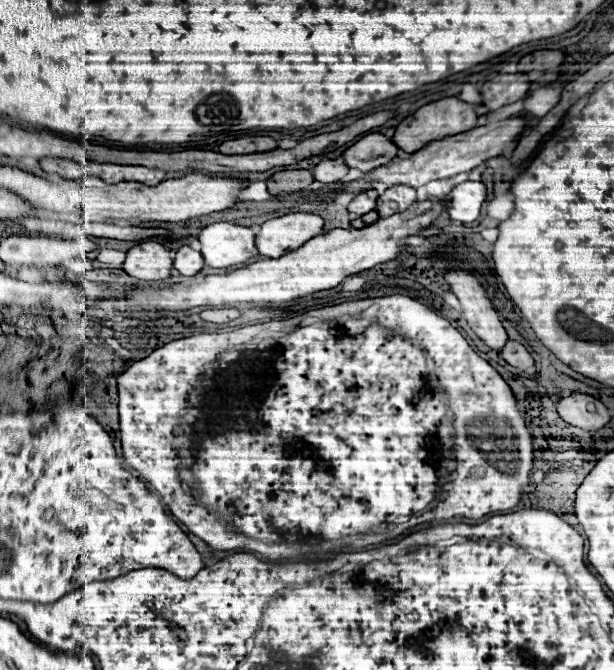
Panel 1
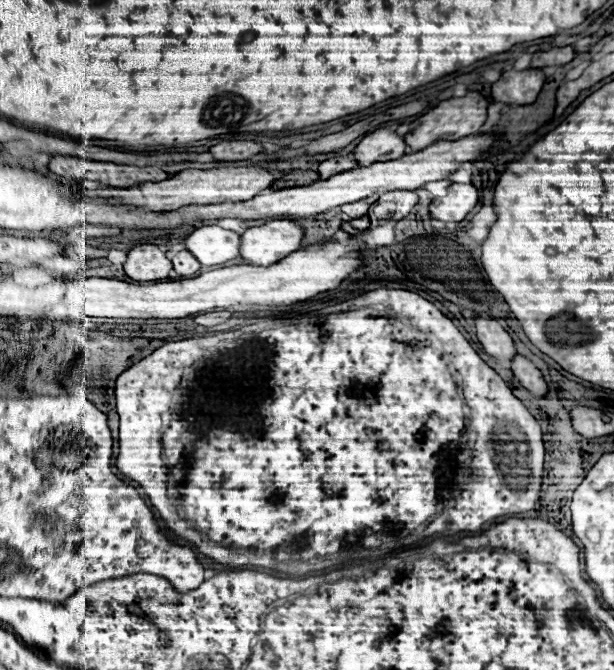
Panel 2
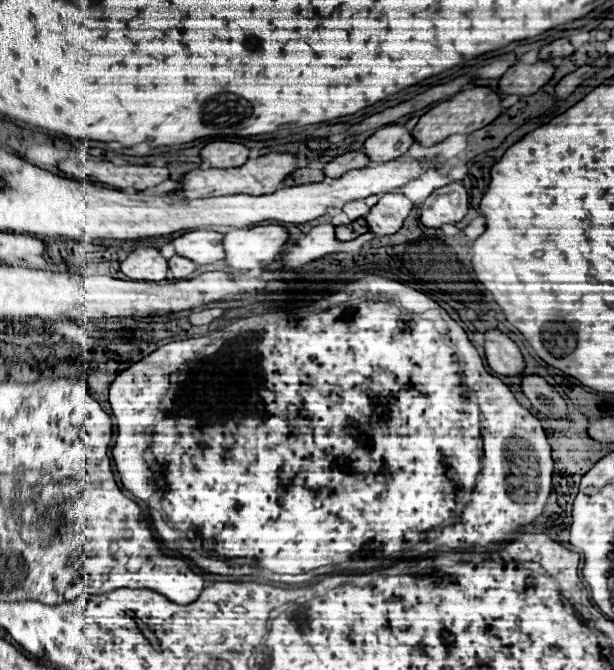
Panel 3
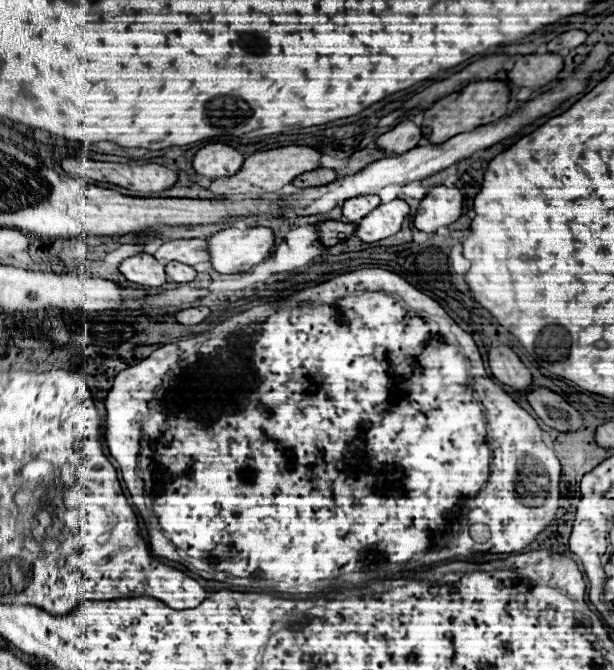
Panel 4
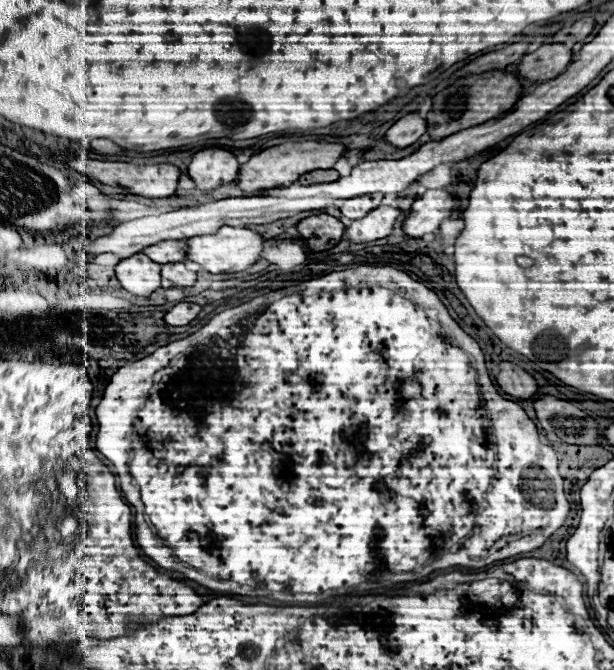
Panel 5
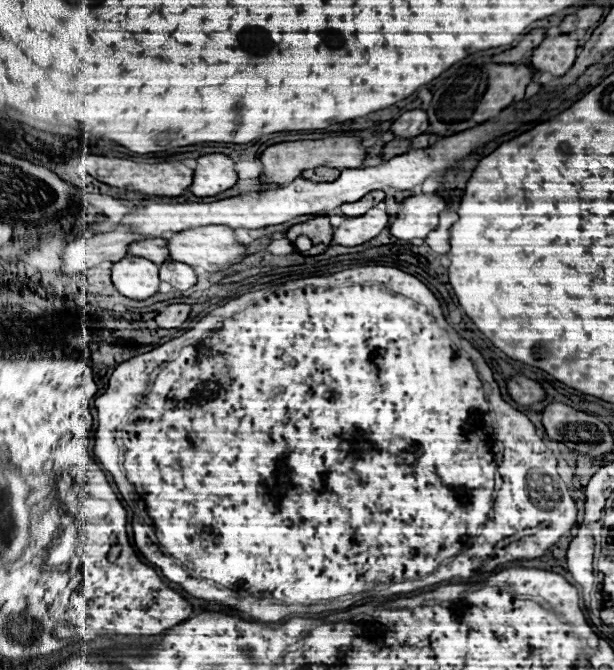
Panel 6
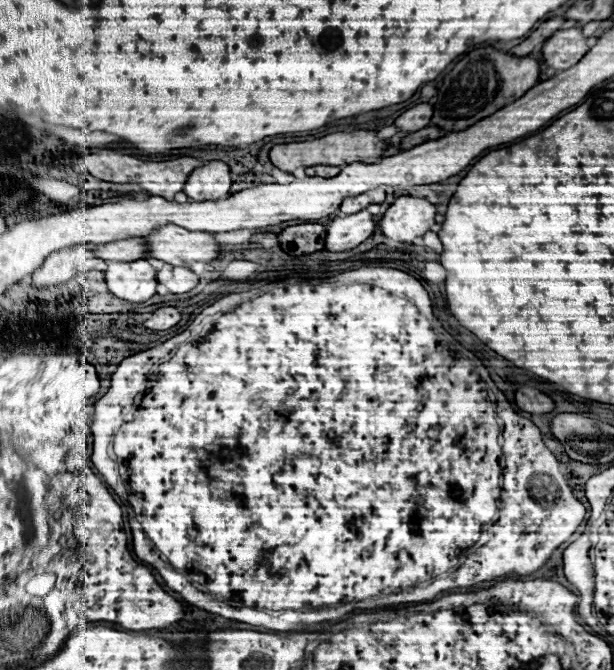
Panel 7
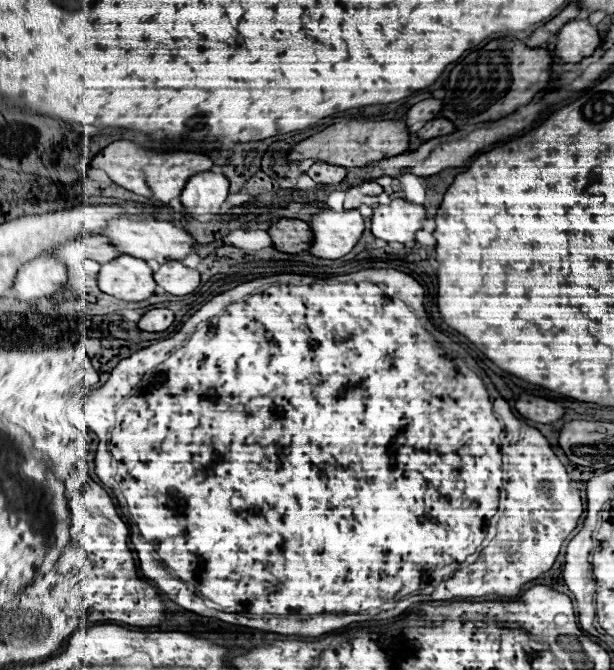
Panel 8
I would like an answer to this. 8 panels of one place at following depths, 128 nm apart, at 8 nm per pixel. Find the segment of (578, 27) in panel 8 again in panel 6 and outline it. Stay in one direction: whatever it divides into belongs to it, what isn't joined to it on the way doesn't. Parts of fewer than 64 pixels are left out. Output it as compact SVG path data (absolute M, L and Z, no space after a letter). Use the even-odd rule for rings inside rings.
M568 34L556 38L544 38L544 42L532 54L532 68L538 72L550 72L552 76L566 74L578 56L576 40L570 40Z

